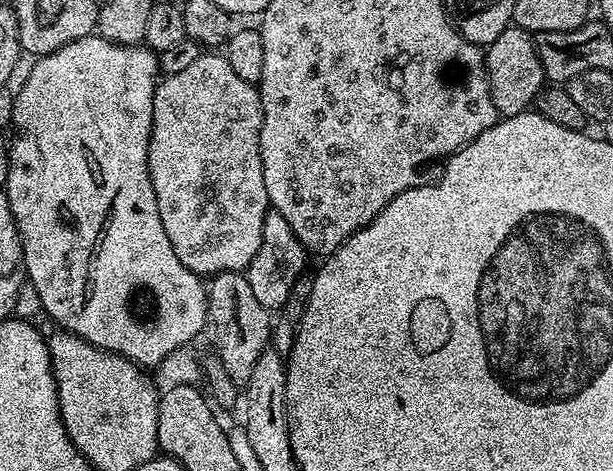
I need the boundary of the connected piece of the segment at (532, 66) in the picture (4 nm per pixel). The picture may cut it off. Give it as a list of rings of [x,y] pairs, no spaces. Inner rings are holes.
[[[515,25],[498,33],[498,37],[494,37],[494,41],[487,44],[484,51],[484,68],[488,74],[490,97],[494,101],[497,116],[500,117],[521,115],[529,110],[535,104],[537,95],[546,86],[533,32]]]

